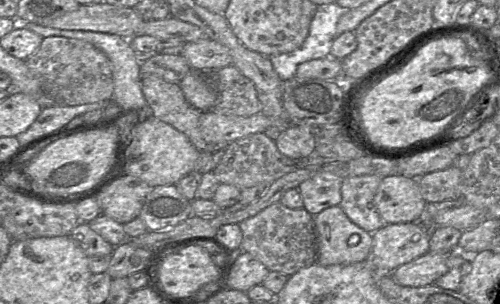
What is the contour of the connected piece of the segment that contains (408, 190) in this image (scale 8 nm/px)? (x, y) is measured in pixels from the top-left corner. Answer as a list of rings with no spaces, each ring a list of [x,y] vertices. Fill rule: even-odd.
[[[403,175],[382,178],[374,202],[385,224],[416,222],[426,206],[418,179]]]

